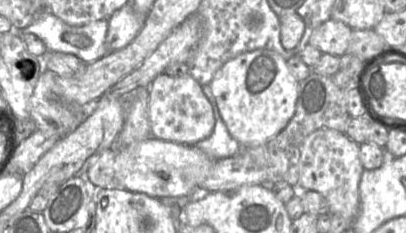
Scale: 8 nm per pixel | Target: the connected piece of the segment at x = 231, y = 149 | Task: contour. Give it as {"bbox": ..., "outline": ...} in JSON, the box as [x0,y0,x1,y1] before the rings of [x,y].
{"bbox":[194,84,242,160],"outline":[[[210,84],[202,86],[202,89],[212,105],[215,117],[215,127],[208,138],[199,141],[194,146],[205,152],[214,160],[230,158],[239,154],[242,150],[242,146],[228,132],[228,129],[219,112]]]}

